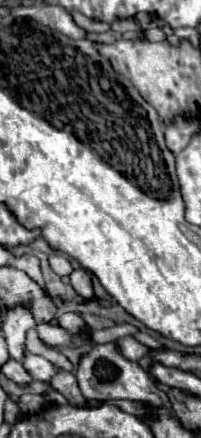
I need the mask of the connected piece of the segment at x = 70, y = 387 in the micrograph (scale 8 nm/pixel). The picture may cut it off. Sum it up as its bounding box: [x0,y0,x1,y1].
[49,367,87,407]

